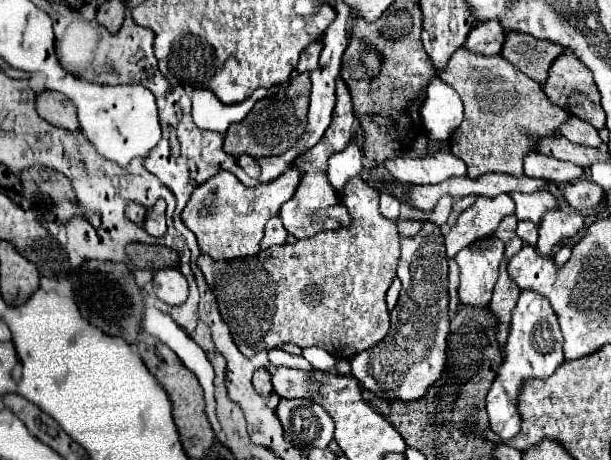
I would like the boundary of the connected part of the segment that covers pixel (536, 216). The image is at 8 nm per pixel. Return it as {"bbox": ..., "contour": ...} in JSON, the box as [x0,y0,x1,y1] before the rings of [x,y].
{"bbox":[513,191,557,223],"contour":[[[535,191],[535,193],[513,193],[515,203],[515,217],[529,219],[533,223],[539,223],[545,211],[557,209],[555,197],[549,191]]]}

